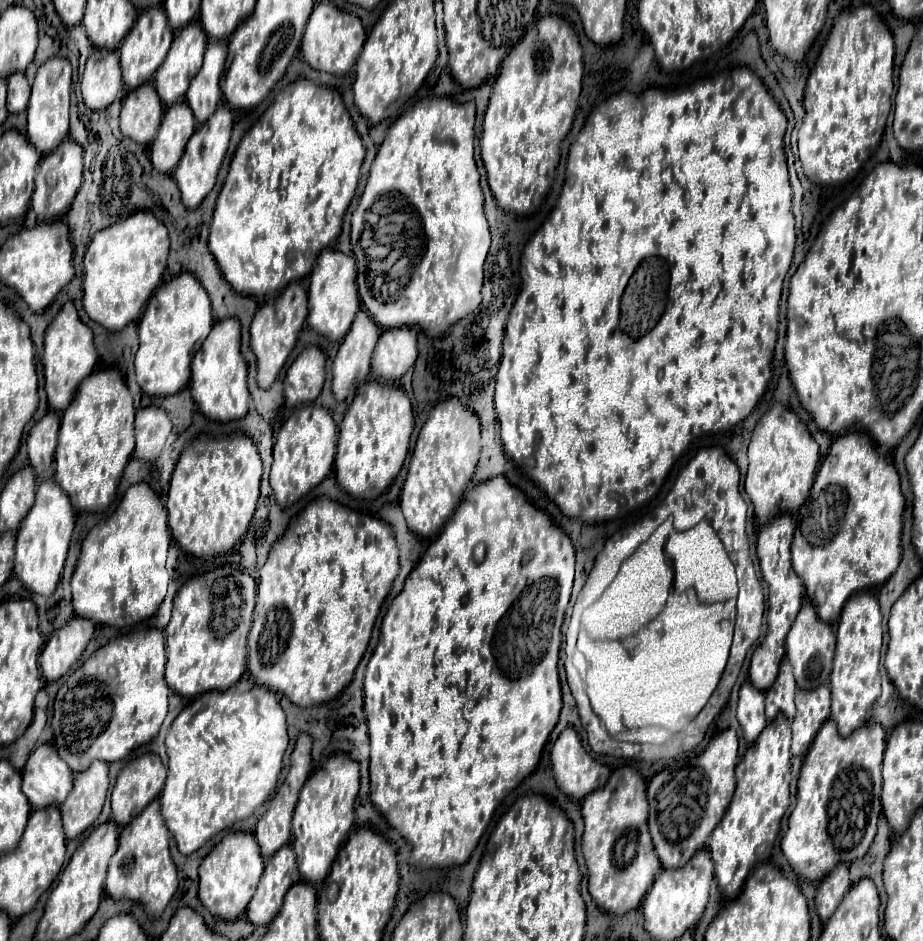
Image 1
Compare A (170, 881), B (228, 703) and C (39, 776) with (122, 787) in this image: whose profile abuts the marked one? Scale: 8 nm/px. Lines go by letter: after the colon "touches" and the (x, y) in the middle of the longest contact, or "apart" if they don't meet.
A: touches (140, 813)
B: touches (164, 783)
C: apart

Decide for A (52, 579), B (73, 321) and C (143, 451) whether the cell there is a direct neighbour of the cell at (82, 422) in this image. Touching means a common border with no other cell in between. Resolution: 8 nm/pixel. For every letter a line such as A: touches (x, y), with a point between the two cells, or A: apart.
A: touches (65, 494)
B: touches (76, 389)
C: touches (134, 433)

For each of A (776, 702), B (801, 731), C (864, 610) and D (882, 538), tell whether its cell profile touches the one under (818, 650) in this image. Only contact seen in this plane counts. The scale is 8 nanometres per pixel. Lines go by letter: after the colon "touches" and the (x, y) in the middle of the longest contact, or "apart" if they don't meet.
A: touches (792, 670)
B: touches (814, 687)
C: touches (833, 654)
D: touches (816, 612)

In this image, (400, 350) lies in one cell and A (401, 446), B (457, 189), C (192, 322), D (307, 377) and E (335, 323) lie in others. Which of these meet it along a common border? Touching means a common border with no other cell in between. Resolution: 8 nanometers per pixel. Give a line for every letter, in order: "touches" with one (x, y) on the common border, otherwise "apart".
A: touches (384, 381)
B: touches (402, 326)
C: apart
D: apart
E: apart

